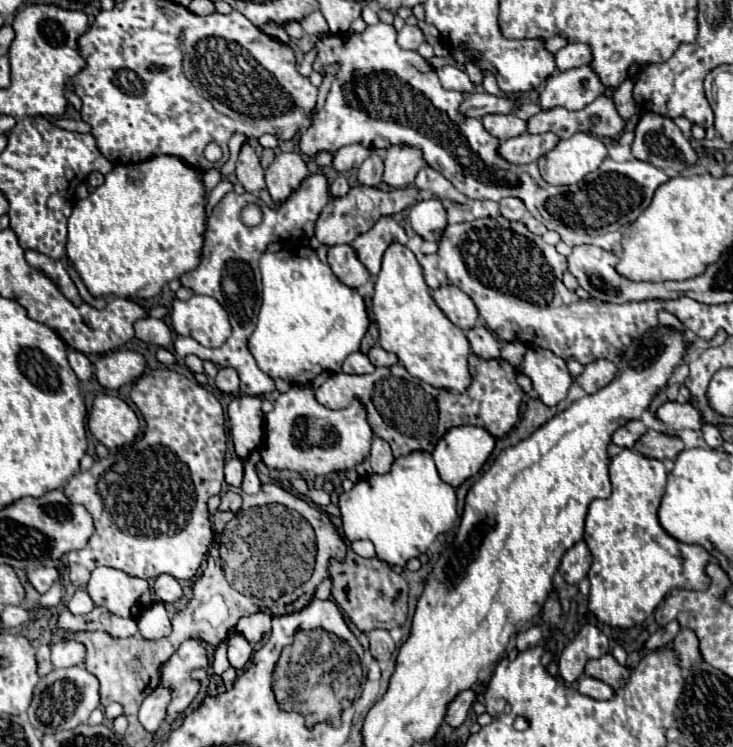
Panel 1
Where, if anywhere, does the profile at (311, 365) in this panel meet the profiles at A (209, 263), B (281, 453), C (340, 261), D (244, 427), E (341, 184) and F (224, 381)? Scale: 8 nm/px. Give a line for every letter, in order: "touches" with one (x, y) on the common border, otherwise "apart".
A: touches (257, 320)
B: touches (301, 384)
C: touches (338, 278)
D: apart
E: apart
F: apart

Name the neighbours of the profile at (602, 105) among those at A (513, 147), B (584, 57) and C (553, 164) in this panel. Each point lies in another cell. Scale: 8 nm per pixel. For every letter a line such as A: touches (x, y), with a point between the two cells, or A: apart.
A: touches (544, 132)
B: apart
C: touches (583, 132)

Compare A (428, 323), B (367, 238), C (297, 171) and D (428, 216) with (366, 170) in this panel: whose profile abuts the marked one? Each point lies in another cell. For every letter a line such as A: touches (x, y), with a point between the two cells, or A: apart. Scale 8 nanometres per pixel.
A: apart
B: apart
C: apart
D: apart

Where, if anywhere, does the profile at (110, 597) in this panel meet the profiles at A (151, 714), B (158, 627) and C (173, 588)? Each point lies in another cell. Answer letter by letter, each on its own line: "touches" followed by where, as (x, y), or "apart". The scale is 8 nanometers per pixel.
A: apart
B: touches (144, 609)
C: touches (152, 591)

